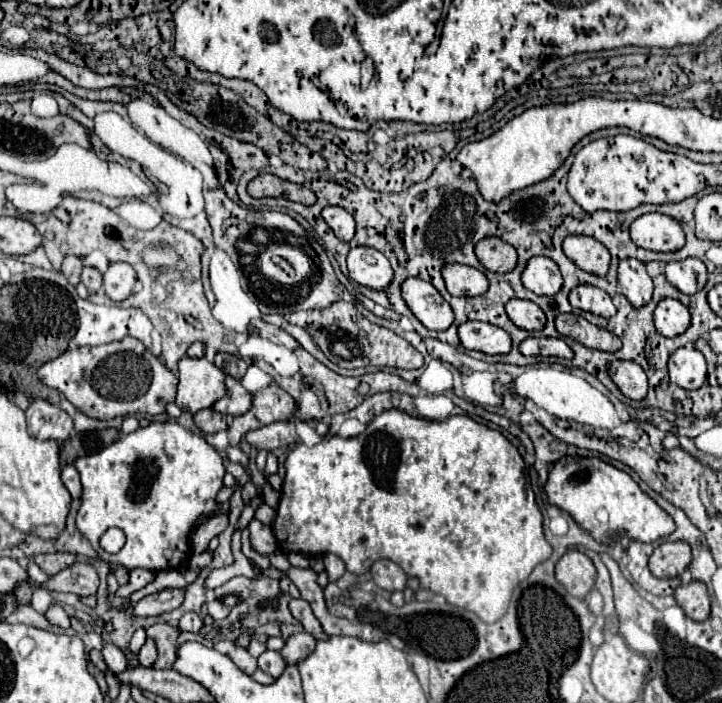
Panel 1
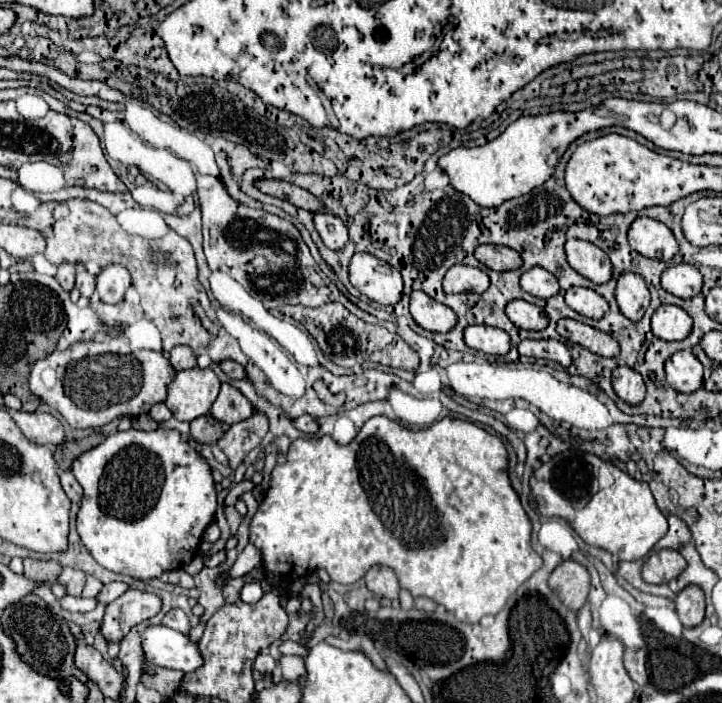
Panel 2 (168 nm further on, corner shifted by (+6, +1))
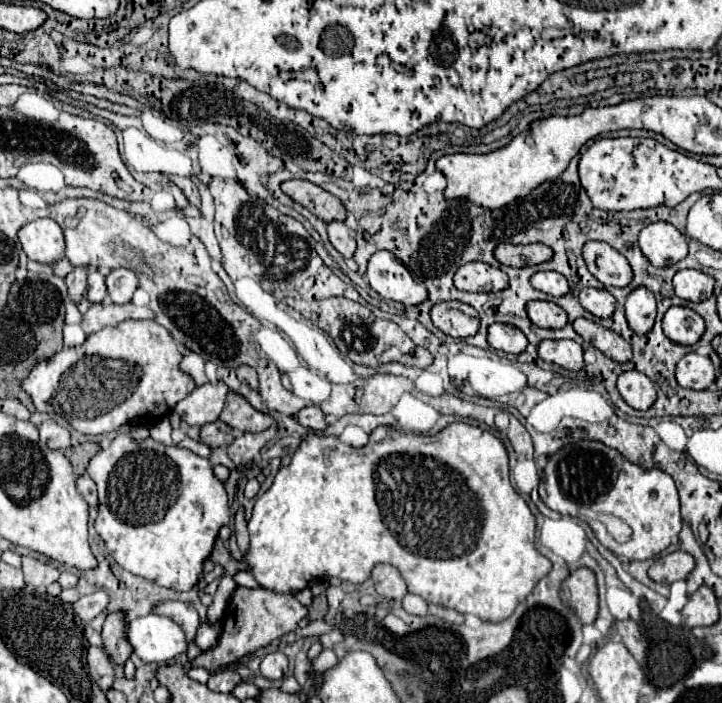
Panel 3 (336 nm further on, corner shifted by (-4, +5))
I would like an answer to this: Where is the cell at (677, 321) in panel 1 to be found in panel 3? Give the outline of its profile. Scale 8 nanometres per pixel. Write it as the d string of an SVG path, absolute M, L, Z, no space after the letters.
M671 307L663 317L663 331L675 343L693 345L705 333L705 321L687 307Z

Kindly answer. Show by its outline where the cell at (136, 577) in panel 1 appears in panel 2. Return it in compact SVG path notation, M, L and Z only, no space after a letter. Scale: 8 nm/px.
M65 595L61 599L61 607L67 609L67 611L93 611L97 605L97 599L85 599L85 597L71 597L71 595Z

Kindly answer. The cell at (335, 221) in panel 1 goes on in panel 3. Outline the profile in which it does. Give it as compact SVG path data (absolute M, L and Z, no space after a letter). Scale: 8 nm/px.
M333 221L327 225L327 233L329 233L329 241L331 245L345 257L353 257L355 253L355 231L349 229L345 223L339 223L339 221Z

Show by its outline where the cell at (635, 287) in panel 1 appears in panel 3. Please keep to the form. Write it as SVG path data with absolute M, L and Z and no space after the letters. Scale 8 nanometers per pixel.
M639 287L629 293L625 301L625 317L629 329L637 335L645 335L653 329L655 323L655 297L645 287Z

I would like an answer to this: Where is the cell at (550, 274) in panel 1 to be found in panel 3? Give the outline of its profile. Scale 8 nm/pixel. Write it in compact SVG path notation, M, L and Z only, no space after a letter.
M539 271L539 273L535 273L531 277L531 285L537 291L543 291L543 293L553 295L553 297L561 297L561 295L569 293L567 279L561 273L555 273L555 271Z

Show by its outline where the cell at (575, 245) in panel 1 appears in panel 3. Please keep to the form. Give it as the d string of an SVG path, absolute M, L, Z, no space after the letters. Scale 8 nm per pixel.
M587 241L583 247L585 263L595 279L605 287L627 287L633 277L629 261L603 241Z

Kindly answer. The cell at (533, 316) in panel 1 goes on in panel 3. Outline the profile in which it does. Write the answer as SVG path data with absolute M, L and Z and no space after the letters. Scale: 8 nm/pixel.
M531 301L527 313L531 323L543 329L563 329L567 325L567 313L551 301Z

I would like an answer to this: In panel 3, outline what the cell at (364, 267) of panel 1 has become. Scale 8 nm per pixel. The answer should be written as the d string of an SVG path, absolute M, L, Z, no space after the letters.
M377 251L369 259L367 281L385 299L403 305L419 305L427 299L427 287L391 251Z

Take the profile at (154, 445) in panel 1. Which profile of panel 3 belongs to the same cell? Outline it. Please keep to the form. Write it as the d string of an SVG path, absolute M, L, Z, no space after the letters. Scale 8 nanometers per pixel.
M121 433L107 449L101 449L91 459L87 473L99 489L99 517L95 521L95 529L105 541L111 557L125 571L145 577L161 587L175 591L189 591L195 587L219 529L227 525L231 517L225 487L213 475L211 463L187 449L179 449L177 445L165 447L151 437L137 443L129 435Z

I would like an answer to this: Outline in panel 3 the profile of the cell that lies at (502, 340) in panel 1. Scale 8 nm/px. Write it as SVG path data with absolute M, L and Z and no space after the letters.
M505 323L491 325L487 339L489 339L491 347L505 351L505 353L511 353L511 355L523 353L529 345L529 341L521 329L517 329L515 325L505 325Z

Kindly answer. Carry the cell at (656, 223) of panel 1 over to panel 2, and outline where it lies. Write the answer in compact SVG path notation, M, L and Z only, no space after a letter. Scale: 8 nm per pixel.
M637 217L629 227L629 245L651 259L669 261L677 253L677 241L671 229L651 217Z

